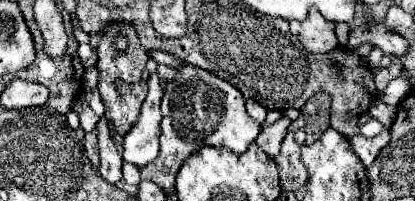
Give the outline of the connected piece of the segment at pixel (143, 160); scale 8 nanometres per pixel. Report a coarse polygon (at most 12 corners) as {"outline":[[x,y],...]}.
{"outline":[[150,74],[138,124],[124,138],[124,162],[144,168],[158,156],[158,74]]}

